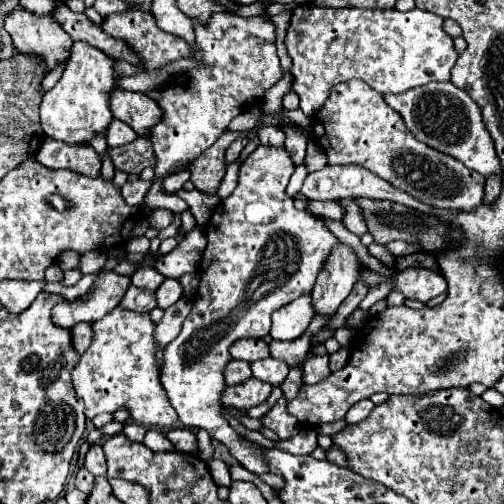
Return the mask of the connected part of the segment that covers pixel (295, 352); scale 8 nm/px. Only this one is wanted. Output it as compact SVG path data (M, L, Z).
M315 317L315 319L311 321L311 325L307 327L307 331L305 331L301 337L293 339L293 341L271 341L271 343L269 343L269 347L271 347L271 357L281 359L281 361L287 361L291 367L297 365L297 363L303 363L305 353L309 351L309 343L311 343L313 335L315 335L321 327L325 327L327 321L329 321L327 317Z

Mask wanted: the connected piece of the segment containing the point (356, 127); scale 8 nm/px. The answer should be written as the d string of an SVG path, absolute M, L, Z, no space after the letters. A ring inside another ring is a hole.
M353 79L335 85L323 109L313 117L313 129L331 165L355 163L367 167L371 173L429 207L459 213L473 211L483 201L485 177L467 169L457 159L419 143L405 127L401 115L385 105L383 97L373 93L363 81Z

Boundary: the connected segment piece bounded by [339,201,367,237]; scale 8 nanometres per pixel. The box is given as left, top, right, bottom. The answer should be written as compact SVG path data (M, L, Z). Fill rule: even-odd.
M339 201L343 207L345 207L345 211L347 211L347 215L345 215L345 219L343 219L343 225L351 231L351 233L355 233L355 235L365 235L367 233L367 227L365 227L365 223L363 223L363 219L361 219L361 213L359 213L359 209L357 209L357 203L355 201Z

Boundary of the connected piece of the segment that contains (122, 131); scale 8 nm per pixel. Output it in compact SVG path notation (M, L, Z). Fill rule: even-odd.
M113 119L111 125L107 127L107 143L109 143L109 147L119 147L123 143L133 141L135 137L137 137L137 133L127 123L123 123L119 119Z

